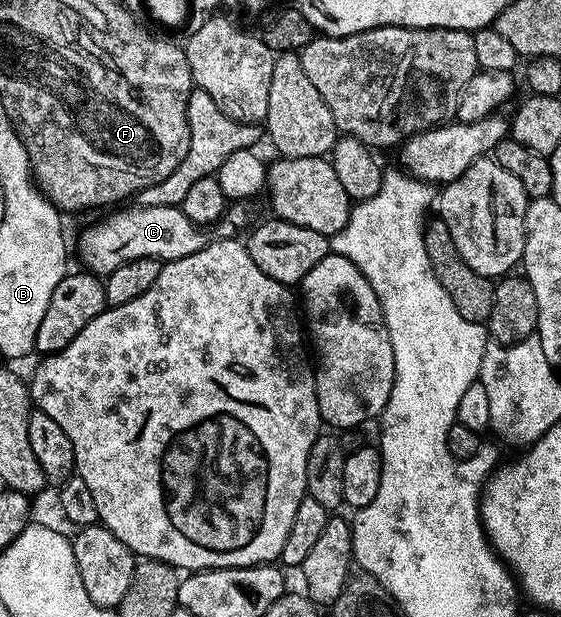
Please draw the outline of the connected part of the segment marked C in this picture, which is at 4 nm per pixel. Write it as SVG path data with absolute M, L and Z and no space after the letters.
M129 205L126 211L117 211L121 209L113 209L106 219L101 219L98 223L93 223L81 235L81 240L77 243L77 251L81 254L82 268L88 269L92 274L98 277L110 275L115 269L119 269L119 265L123 265L127 261L135 261L135 257L155 257L162 261L178 259L179 257L191 257L191 253L199 253L199 249L203 249L207 242L206 228L200 227L195 221L191 221L191 217L187 217L187 213L183 213L180 206L176 207L138 207Z

